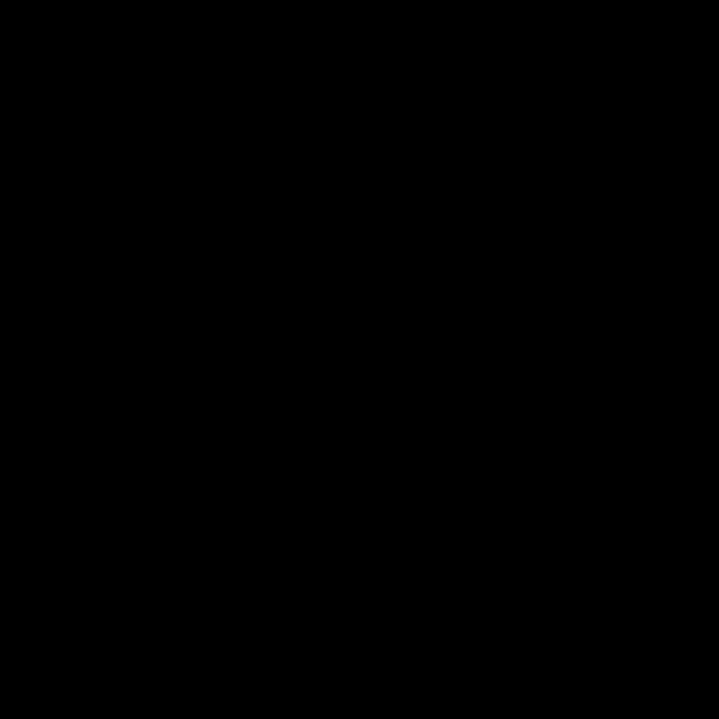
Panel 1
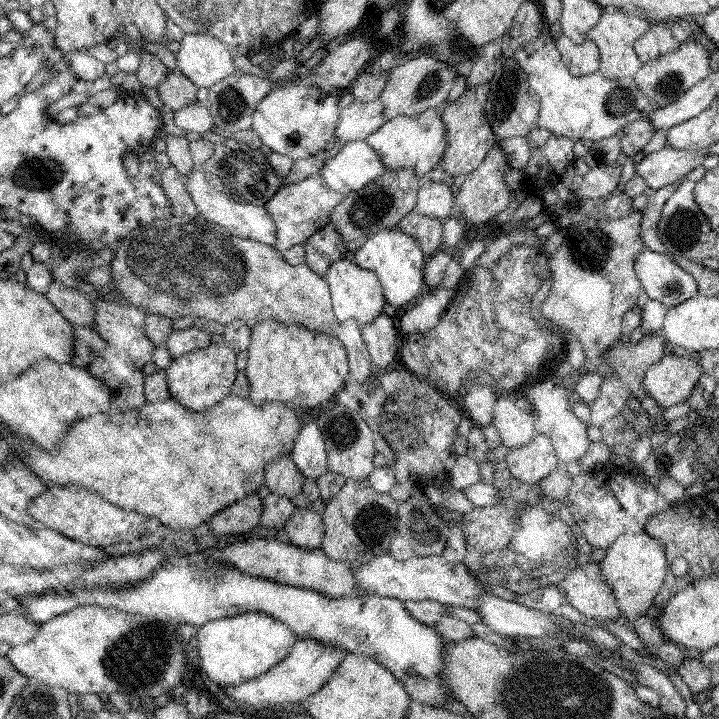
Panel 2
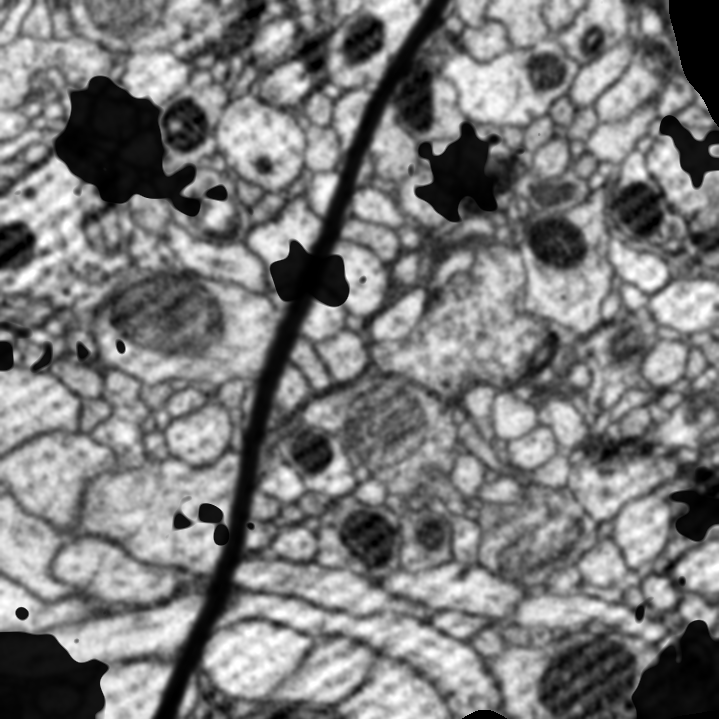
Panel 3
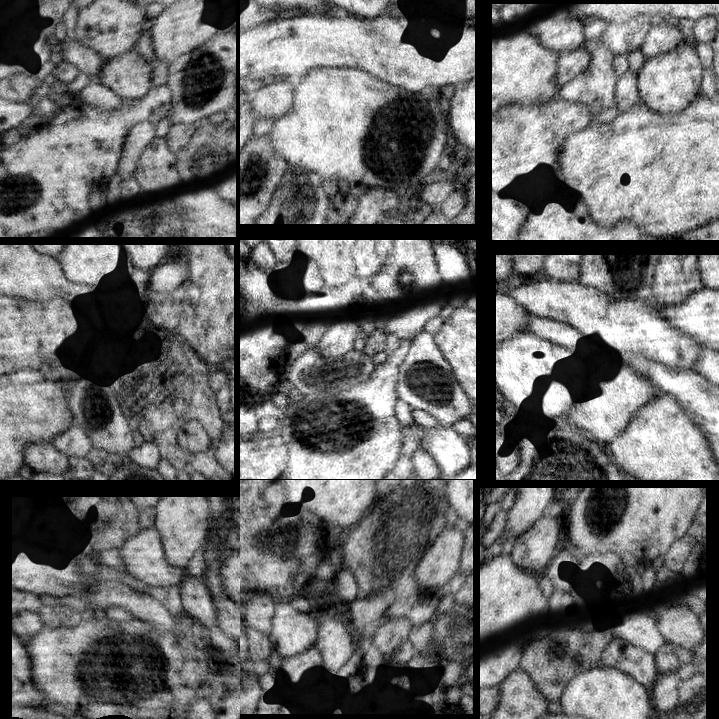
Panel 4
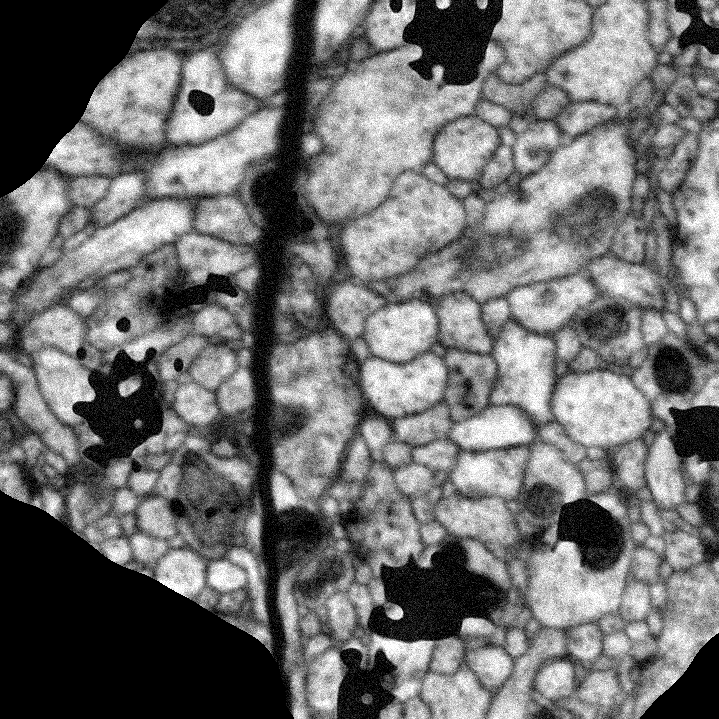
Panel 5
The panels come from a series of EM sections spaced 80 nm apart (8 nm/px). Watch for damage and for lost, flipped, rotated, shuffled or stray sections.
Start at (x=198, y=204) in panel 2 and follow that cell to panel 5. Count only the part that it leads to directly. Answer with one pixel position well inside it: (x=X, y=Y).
(x=545, y=308)

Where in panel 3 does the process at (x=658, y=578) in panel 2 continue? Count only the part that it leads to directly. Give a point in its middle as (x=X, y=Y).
(x=641, y=528)

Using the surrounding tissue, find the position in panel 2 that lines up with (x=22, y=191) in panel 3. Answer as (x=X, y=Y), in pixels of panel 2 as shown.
(x=78, y=126)

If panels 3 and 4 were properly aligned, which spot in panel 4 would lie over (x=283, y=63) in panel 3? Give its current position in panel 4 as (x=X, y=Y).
(x=544, y=515)

